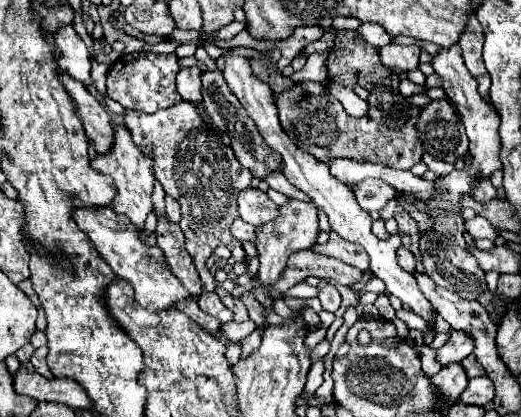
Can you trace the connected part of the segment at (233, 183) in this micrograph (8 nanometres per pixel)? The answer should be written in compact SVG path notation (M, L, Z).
M183 100L173 108L155 114L125 110L121 118L139 148L155 158L155 178L161 182L163 190L181 204L179 226L185 234L185 248L199 268L203 290L213 292L215 278L205 270L205 260L213 250L223 244L231 250L233 260L245 260L245 250L231 234L231 224L239 216L237 196L241 190L251 186L253 174L249 168L241 166L231 146L227 146L223 138L205 124L193 102Z

